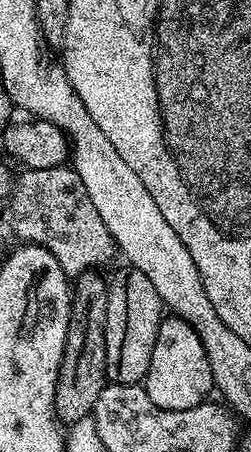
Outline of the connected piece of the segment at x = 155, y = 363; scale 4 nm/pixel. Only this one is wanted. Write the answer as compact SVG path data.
M175 317L165 318L161 323L158 329L158 341L154 341L154 353L150 357L150 369L144 374L142 386L148 399L154 401L154 405L158 405L162 409L174 409L175 411L190 409L197 407L199 403L205 402L209 398L208 390L211 392L214 384L208 358L204 353L204 346L200 338L188 323Z

